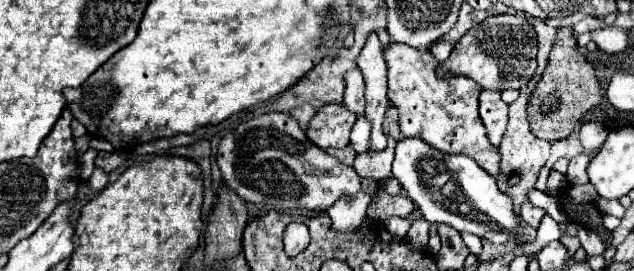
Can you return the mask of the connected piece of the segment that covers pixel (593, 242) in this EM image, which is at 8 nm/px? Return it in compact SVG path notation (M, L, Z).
M582 227L582 235L578 235L578 241L588 255L602 255L604 253L604 243L600 241L600 237L584 227Z

